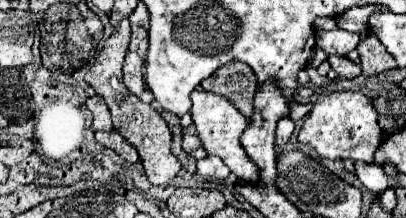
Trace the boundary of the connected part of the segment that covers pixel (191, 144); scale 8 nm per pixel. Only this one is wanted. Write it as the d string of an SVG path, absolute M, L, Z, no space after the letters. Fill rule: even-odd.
M189 132L183 136L183 150L185 150L187 154L191 154L193 158L197 158L197 160L207 156L207 154L205 154L205 150L201 148L201 142L199 142L199 138L197 138L195 134L189 134Z

